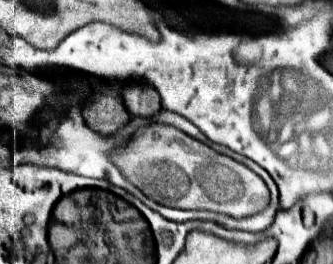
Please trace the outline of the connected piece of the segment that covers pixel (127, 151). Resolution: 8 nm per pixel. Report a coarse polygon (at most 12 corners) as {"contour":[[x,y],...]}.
{"contour":[[163,126],[111,158],[163,206],[243,218],[269,204],[253,170]]}

